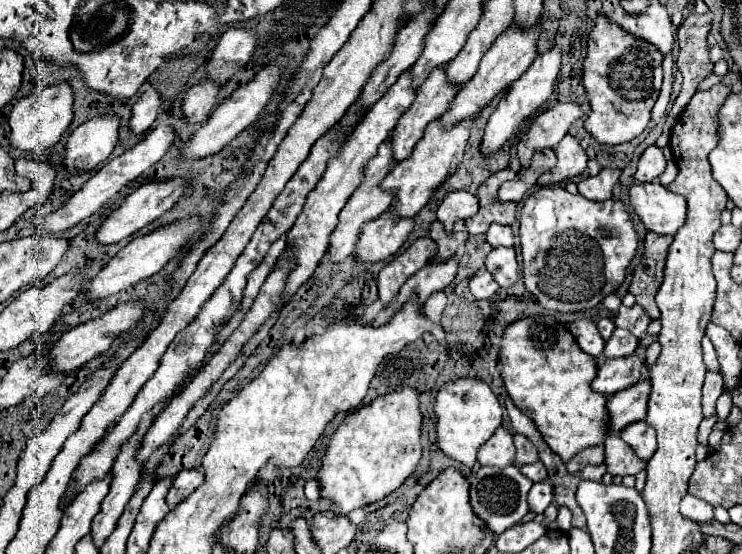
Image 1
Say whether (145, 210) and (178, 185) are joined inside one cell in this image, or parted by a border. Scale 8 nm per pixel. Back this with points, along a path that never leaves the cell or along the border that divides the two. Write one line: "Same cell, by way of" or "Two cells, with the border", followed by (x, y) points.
Same cell, by way of (153, 196)

